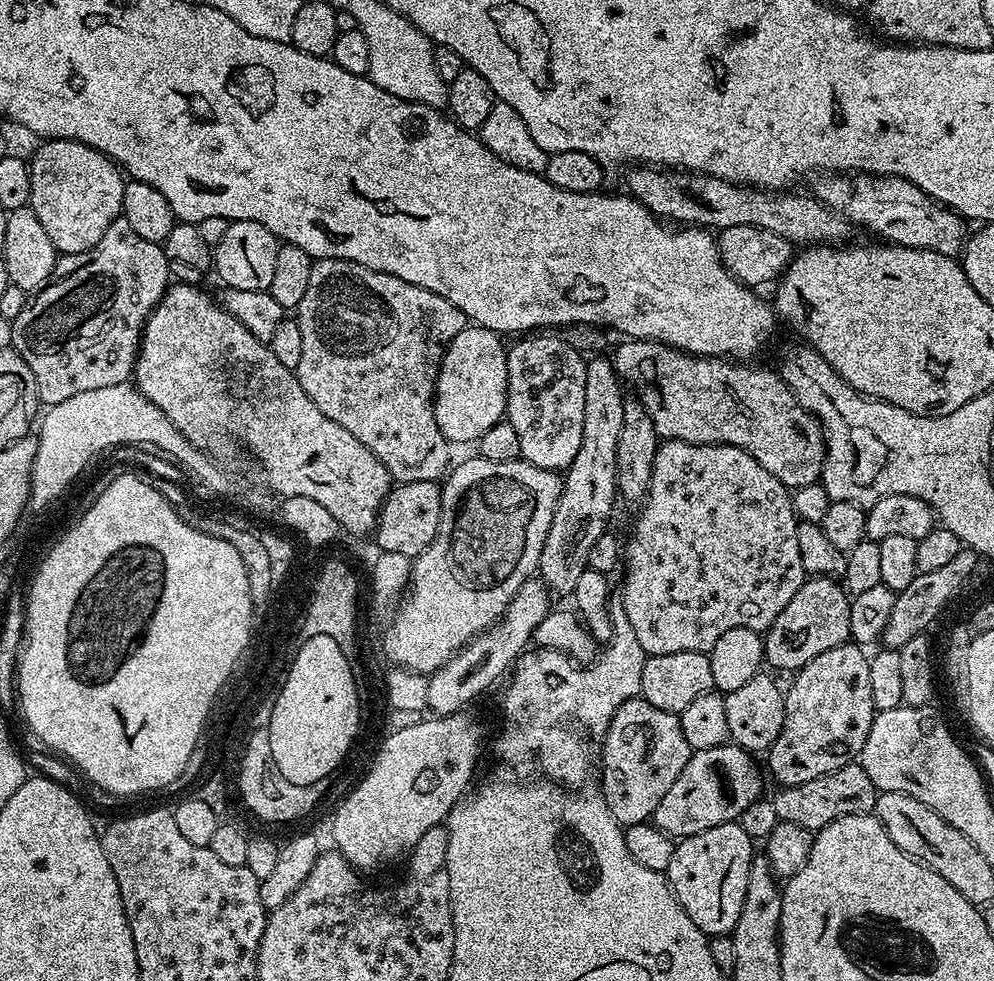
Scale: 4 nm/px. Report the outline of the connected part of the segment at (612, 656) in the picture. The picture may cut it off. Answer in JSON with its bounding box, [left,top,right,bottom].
[500,603,645,790]

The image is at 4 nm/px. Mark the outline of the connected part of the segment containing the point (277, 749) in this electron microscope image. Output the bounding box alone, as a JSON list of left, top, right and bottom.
[269,640,362,784]

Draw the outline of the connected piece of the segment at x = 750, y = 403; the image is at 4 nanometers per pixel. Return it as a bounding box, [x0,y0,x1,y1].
[610,338,824,490]

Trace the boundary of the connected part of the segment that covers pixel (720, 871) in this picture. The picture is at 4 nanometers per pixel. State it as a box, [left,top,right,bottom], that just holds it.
[666,822,754,936]

